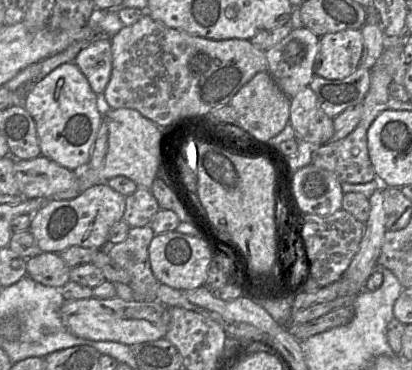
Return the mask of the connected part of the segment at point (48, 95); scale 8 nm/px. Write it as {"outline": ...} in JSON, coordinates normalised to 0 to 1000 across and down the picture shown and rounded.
{"outline":[[[180,168],[141,178],[90,222],[53,281],[85,327],[102,422],[177,462],[214,446],[252,314],[235,292],[235,254]]]}

